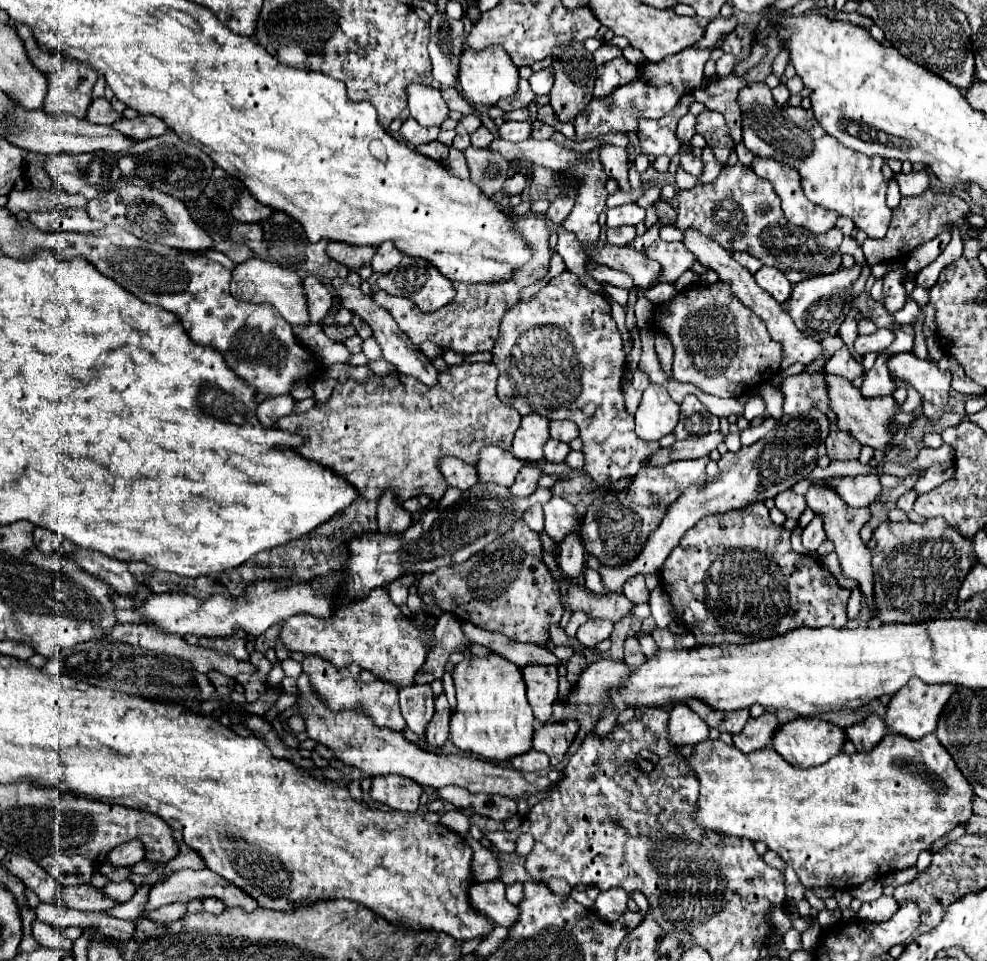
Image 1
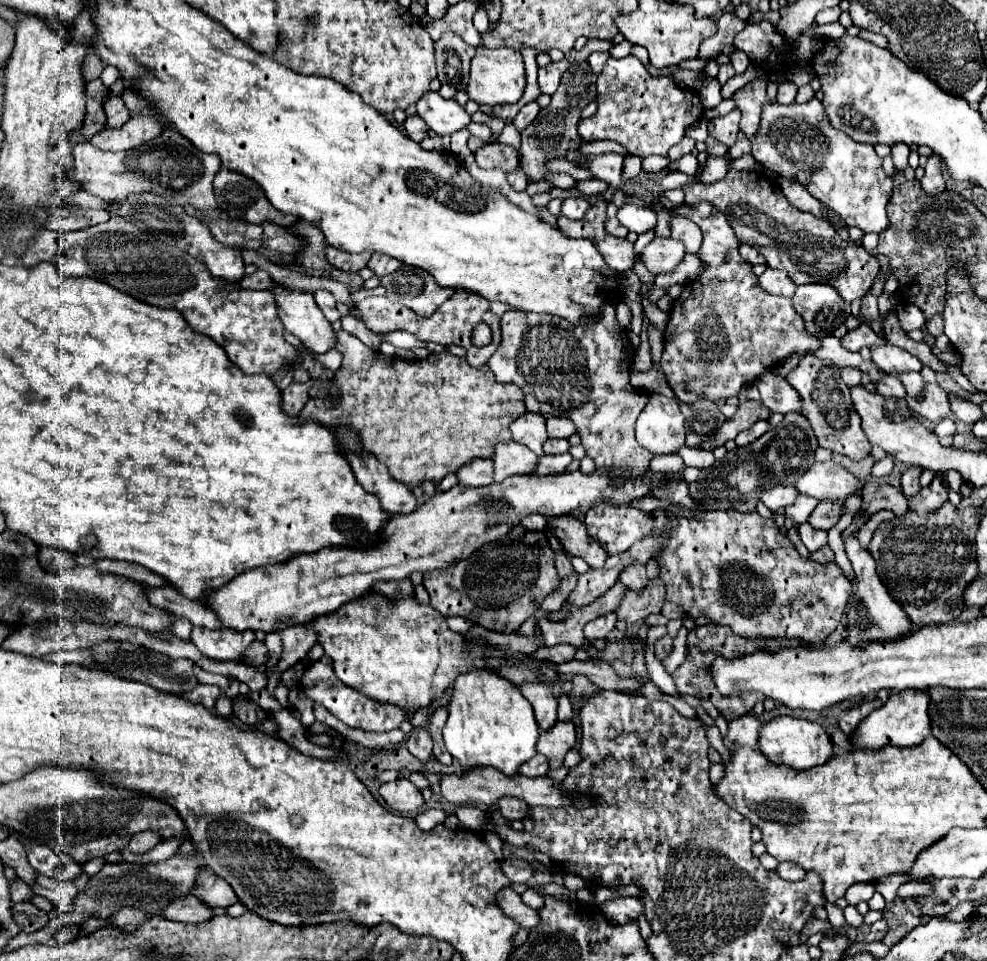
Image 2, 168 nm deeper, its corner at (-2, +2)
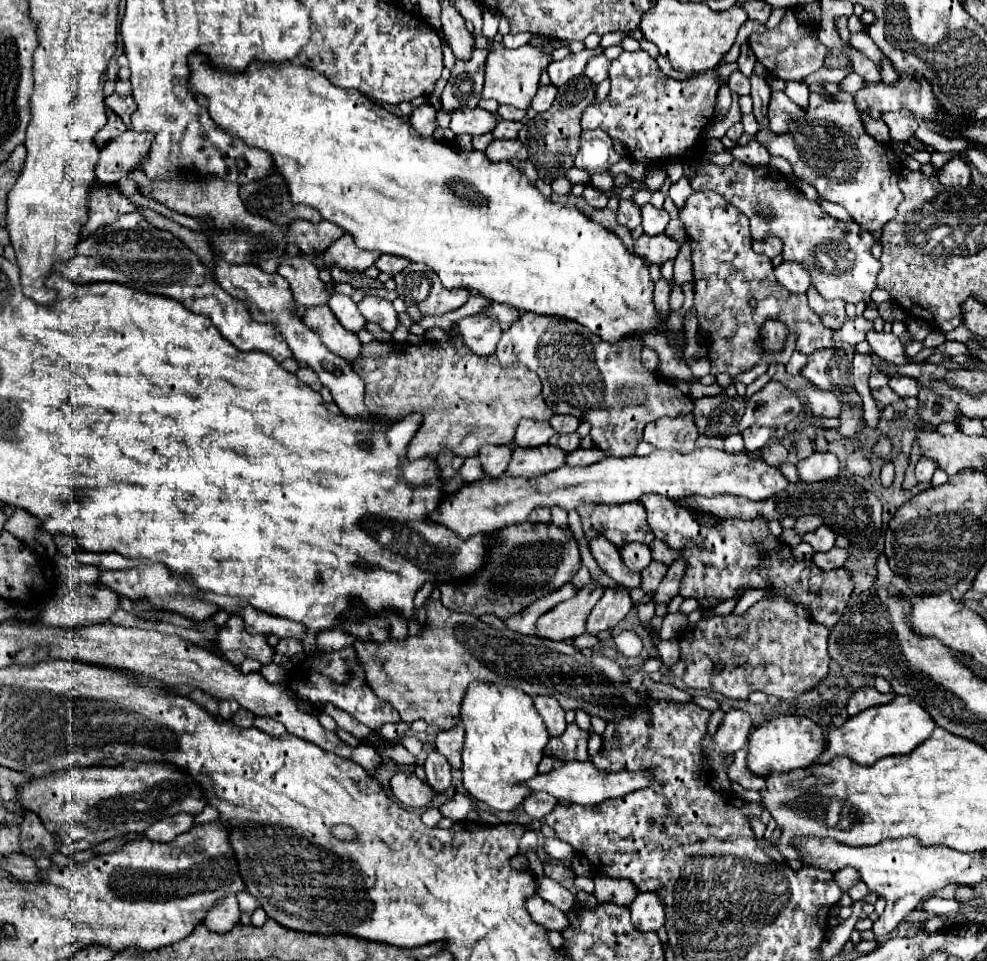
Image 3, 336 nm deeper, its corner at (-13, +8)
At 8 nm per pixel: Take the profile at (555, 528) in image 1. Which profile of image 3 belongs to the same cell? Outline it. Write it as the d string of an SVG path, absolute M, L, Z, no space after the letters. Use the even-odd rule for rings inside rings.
M598 536L590 542L590 550L592 550L592 556L596 558L598 566L608 574L612 576L618 584L626 586L626 588L640 588L640 572L630 572L620 554L618 554L618 548L612 546L612 542L608 542L604 536Z

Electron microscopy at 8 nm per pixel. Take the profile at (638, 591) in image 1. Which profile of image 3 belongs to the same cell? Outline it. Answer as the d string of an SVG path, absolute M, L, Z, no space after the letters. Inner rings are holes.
M628 542L626 546L622 546L620 556L630 570L644 570L652 562L650 548L640 542Z

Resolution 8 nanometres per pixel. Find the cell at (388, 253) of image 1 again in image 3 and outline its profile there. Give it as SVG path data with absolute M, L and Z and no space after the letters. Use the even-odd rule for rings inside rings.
M382 254L382 256L376 260L374 266L376 266L380 272L386 272L386 274L390 274L390 276L396 276L396 274L400 274L408 264L410 264L410 262L404 260L404 258L396 258L396 256L386 256L386 254Z

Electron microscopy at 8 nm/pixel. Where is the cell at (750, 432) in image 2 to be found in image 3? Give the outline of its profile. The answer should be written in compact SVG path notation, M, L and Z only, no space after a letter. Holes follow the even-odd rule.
M750 426L742 432L742 438L744 438L744 444L746 444L746 450L750 452L756 452L760 448L764 448L768 444L768 440L774 436L774 428L762 428L762 426Z

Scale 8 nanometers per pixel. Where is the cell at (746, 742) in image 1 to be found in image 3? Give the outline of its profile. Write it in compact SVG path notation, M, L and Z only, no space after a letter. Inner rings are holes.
M742 710L726 712L716 734L712 736L714 750L718 754L726 754L726 752L736 752L740 748L746 748L750 728L752 728L752 720L746 712Z

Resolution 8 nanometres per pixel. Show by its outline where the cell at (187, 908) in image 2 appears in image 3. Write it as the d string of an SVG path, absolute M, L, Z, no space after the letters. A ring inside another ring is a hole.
M236 896L232 898L222 898L216 908L212 908L208 912L208 918L204 920L204 924L214 930L214 932L228 932L232 930L236 924L240 922L240 906L238 906L238 900Z

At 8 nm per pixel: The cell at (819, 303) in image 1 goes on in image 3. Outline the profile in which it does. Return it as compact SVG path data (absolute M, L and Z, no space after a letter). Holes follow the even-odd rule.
M814 286L806 292L806 296L808 296L808 302L810 302L812 310L816 310L816 312L820 314L822 322L824 322L828 328L836 330L836 328L840 328L840 326L844 324L844 320L846 320L844 302L832 302L832 300L820 298L820 292L818 292Z

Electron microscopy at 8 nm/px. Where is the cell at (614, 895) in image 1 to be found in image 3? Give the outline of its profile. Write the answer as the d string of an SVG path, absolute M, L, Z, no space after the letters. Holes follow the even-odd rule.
M638 892L636 902L630 906L632 922L638 930L656 932L664 926L664 908L654 892Z

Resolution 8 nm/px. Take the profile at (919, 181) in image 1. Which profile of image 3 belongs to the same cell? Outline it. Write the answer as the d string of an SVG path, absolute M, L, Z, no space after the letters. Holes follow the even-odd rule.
M952 158L942 170L938 180L944 186L968 186L970 184L970 166L962 158Z

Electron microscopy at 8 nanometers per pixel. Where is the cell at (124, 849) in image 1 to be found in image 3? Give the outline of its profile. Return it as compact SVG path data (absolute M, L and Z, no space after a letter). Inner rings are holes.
M176 814L172 818L164 818L156 824L152 824L144 836L152 838L154 842L170 842L184 830L190 830L194 826L194 816L192 814Z

